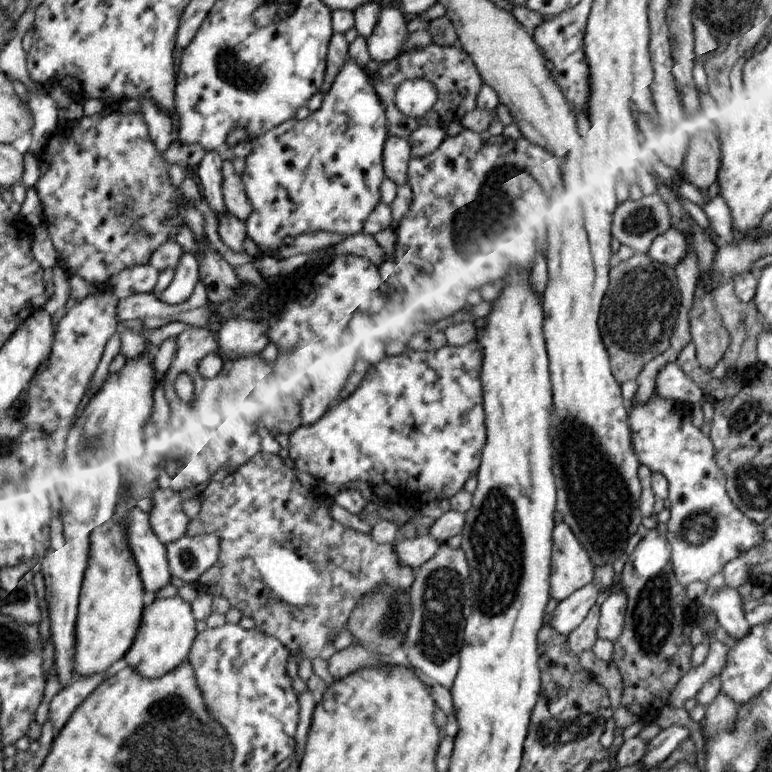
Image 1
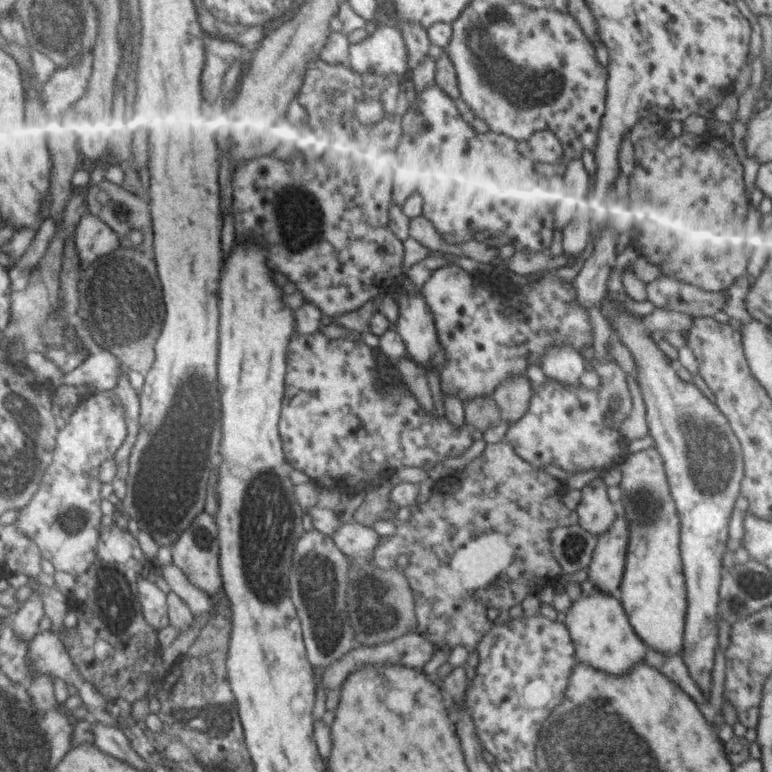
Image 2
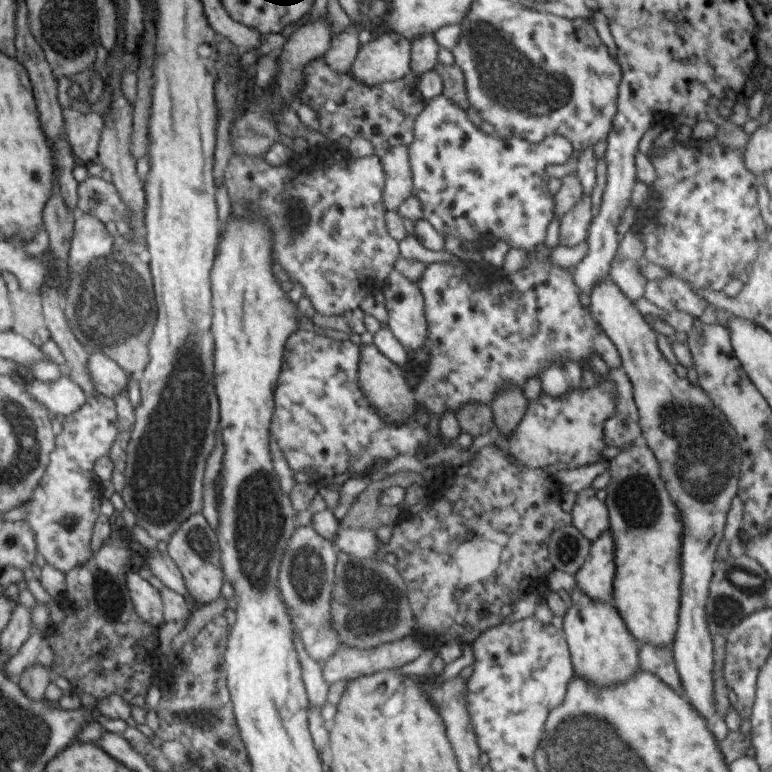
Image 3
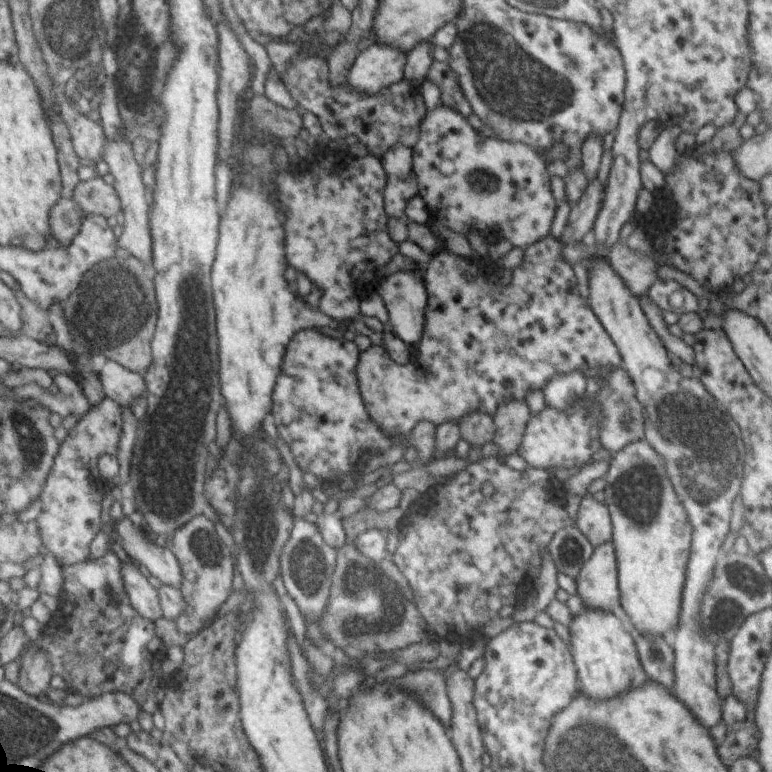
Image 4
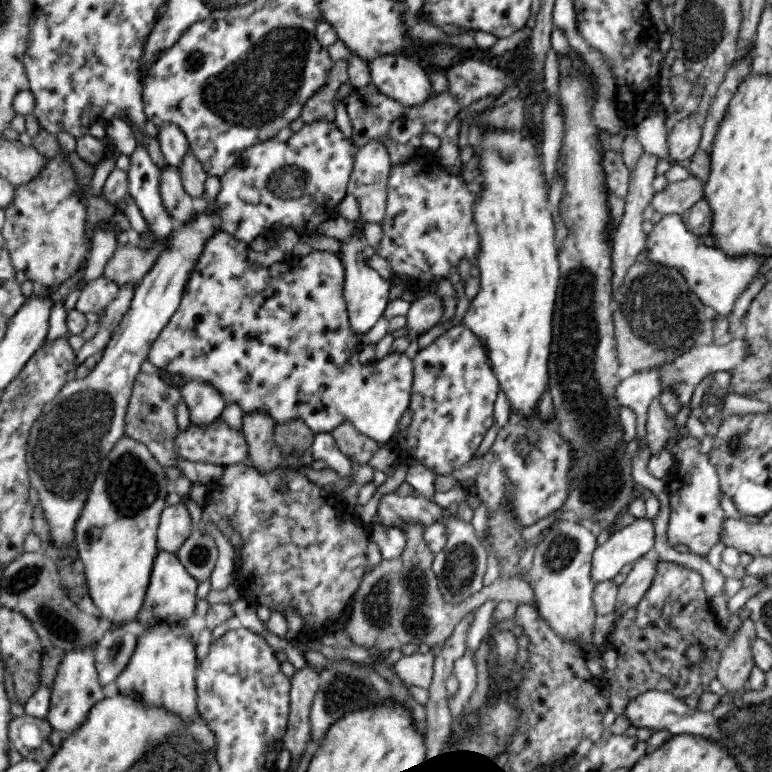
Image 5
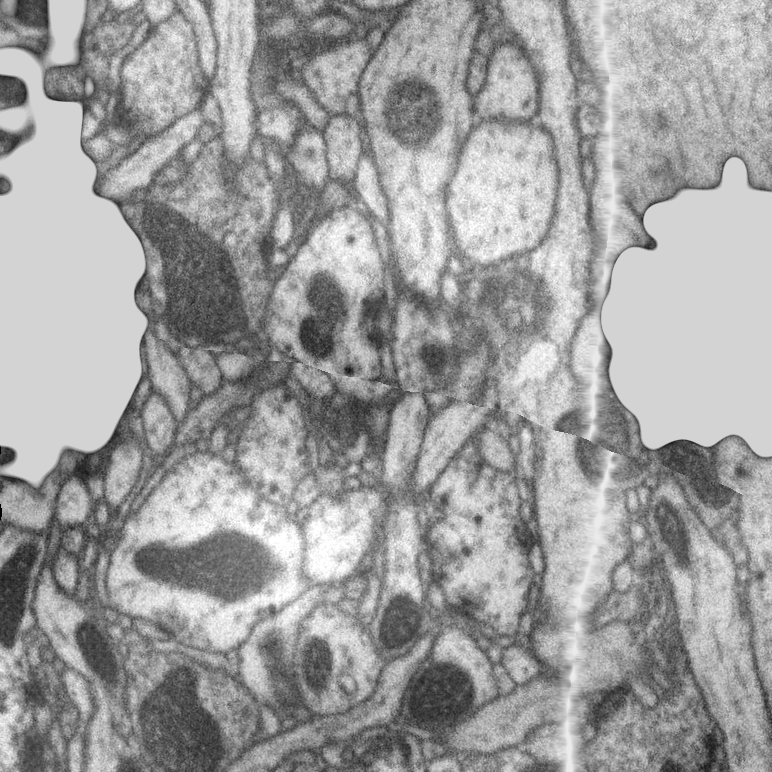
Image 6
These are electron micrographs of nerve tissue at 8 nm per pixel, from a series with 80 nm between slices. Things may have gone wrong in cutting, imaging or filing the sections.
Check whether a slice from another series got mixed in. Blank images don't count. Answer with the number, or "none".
6

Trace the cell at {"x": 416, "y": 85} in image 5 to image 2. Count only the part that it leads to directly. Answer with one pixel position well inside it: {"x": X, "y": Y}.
{"x": 383, "y": 54}

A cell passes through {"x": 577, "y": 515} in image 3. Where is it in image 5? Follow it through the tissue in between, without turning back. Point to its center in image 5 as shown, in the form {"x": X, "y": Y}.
{"x": 174, "y": 526}

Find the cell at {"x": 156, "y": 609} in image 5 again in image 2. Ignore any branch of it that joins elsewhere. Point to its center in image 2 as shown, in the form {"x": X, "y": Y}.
{"x": 607, "y": 567}

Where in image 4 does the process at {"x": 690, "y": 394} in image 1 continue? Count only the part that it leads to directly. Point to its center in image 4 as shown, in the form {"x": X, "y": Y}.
{"x": 119, "y": 383}

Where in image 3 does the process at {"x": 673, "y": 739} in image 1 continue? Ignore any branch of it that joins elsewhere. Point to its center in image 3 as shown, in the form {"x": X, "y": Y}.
{"x": 116, "y": 746}

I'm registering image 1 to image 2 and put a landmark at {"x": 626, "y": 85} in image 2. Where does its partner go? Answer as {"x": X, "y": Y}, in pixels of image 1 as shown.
{"x": 154, "y": 74}

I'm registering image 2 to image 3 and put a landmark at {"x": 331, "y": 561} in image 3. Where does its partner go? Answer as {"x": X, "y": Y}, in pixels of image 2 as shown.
{"x": 340, "y": 562}

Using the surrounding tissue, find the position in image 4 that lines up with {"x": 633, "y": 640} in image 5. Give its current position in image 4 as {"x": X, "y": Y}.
{"x": 138, "y": 640}

